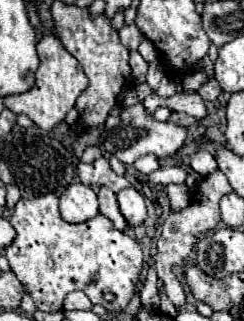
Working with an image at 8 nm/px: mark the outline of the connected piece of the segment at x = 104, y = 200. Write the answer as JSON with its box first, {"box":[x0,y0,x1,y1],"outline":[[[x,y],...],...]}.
{"box":[97,187,131,231],"outline":[[[101,187],[101,191],[97,193],[99,197],[99,213],[105,215],[107,219],[113,221],[113,225],[119,229],[119,231],[129,231],[131,227],[127,225],[127,219],[123,217],[123,213],[119,211],[119,205],[117,205],[117,195],[107,189],[107,187]]]}

